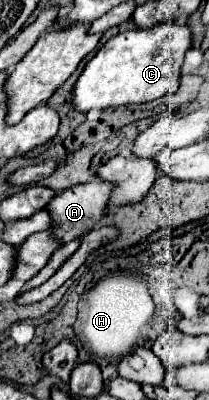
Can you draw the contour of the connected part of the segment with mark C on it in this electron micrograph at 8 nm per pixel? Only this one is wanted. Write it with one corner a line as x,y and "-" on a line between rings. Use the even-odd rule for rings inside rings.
159,22
151,28
127,30
109,38
79,76
73,90
73,108
79,112
89,112
91,108
117,108
133,102
149,102
177,90
181,64
189,48
189,26
179,26
175,22

